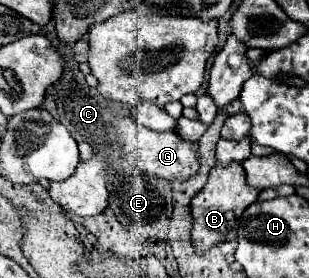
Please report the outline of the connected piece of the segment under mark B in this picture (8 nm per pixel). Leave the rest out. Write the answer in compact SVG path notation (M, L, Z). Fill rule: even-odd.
M229 164L229 166L215 166L209 174L209 180L205 188L193 198L191 202L191 214L193 214L193 224L191 224L191 240L195 246L197 254L205 254L209 248L229 242L237 238L237 228L239 228L239 218L251 202L257 200L257 194L261 190L247 186L245 182L245 172L241 164Z

